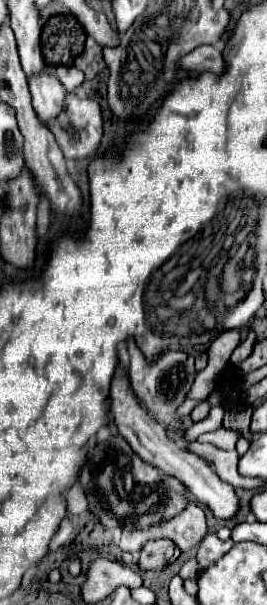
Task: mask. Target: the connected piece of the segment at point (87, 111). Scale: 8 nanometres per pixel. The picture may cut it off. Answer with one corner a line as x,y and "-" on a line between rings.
66,94
66,106
54,122
46,122
64,158
82,160
92,156
102,140
102,114
98,102

